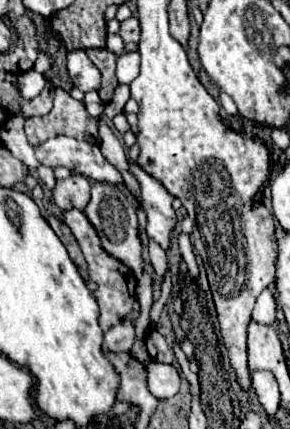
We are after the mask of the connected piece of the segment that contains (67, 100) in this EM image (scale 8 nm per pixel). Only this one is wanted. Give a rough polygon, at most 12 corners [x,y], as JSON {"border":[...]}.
{"border":[[55,90],[53,110],[29,118],[31,142],[67,134],[99,144],[97,118],[69,92]]}

